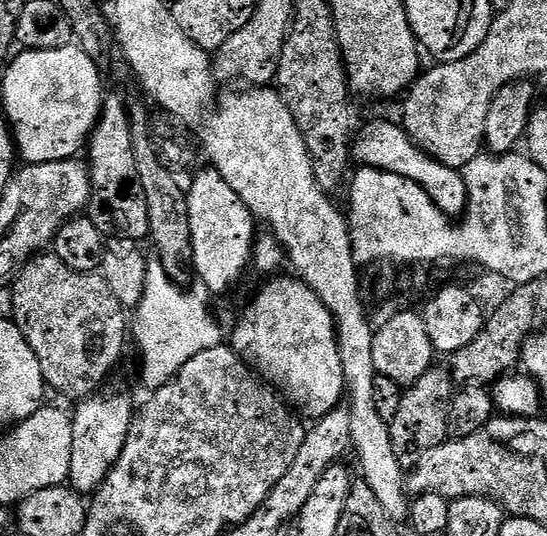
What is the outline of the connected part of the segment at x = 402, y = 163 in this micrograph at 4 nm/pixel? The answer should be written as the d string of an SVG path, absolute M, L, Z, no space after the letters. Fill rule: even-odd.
M369 121L361 137L360 164L362 166L413 180L430 196L439 211L445 213L450 219L462 216L468 203L467 187L464 185L462 174L451 167L440 165L432 157L426 157L398 122L396 125L393 121Z

